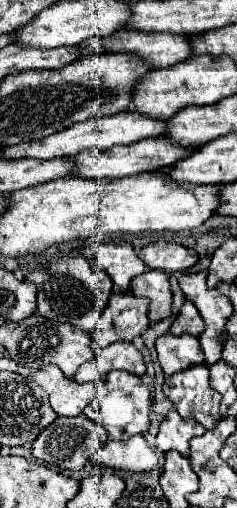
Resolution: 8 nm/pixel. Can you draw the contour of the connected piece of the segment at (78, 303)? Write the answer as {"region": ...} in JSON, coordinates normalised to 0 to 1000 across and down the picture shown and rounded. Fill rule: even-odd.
{"region":[[[354,506],[329,510],[245,510],[219,514],[194,530],[135,533],[110,541],[118,553],[135,553],[160,565],[160,616],[186,628],[228,628],[253,636],[304,636],[363,652],[388,652],[414,636],[414,624],[456,600],[464,577],[473,577],[473,553],[447,545],[447,537],[405,533],[380,514]]]}

